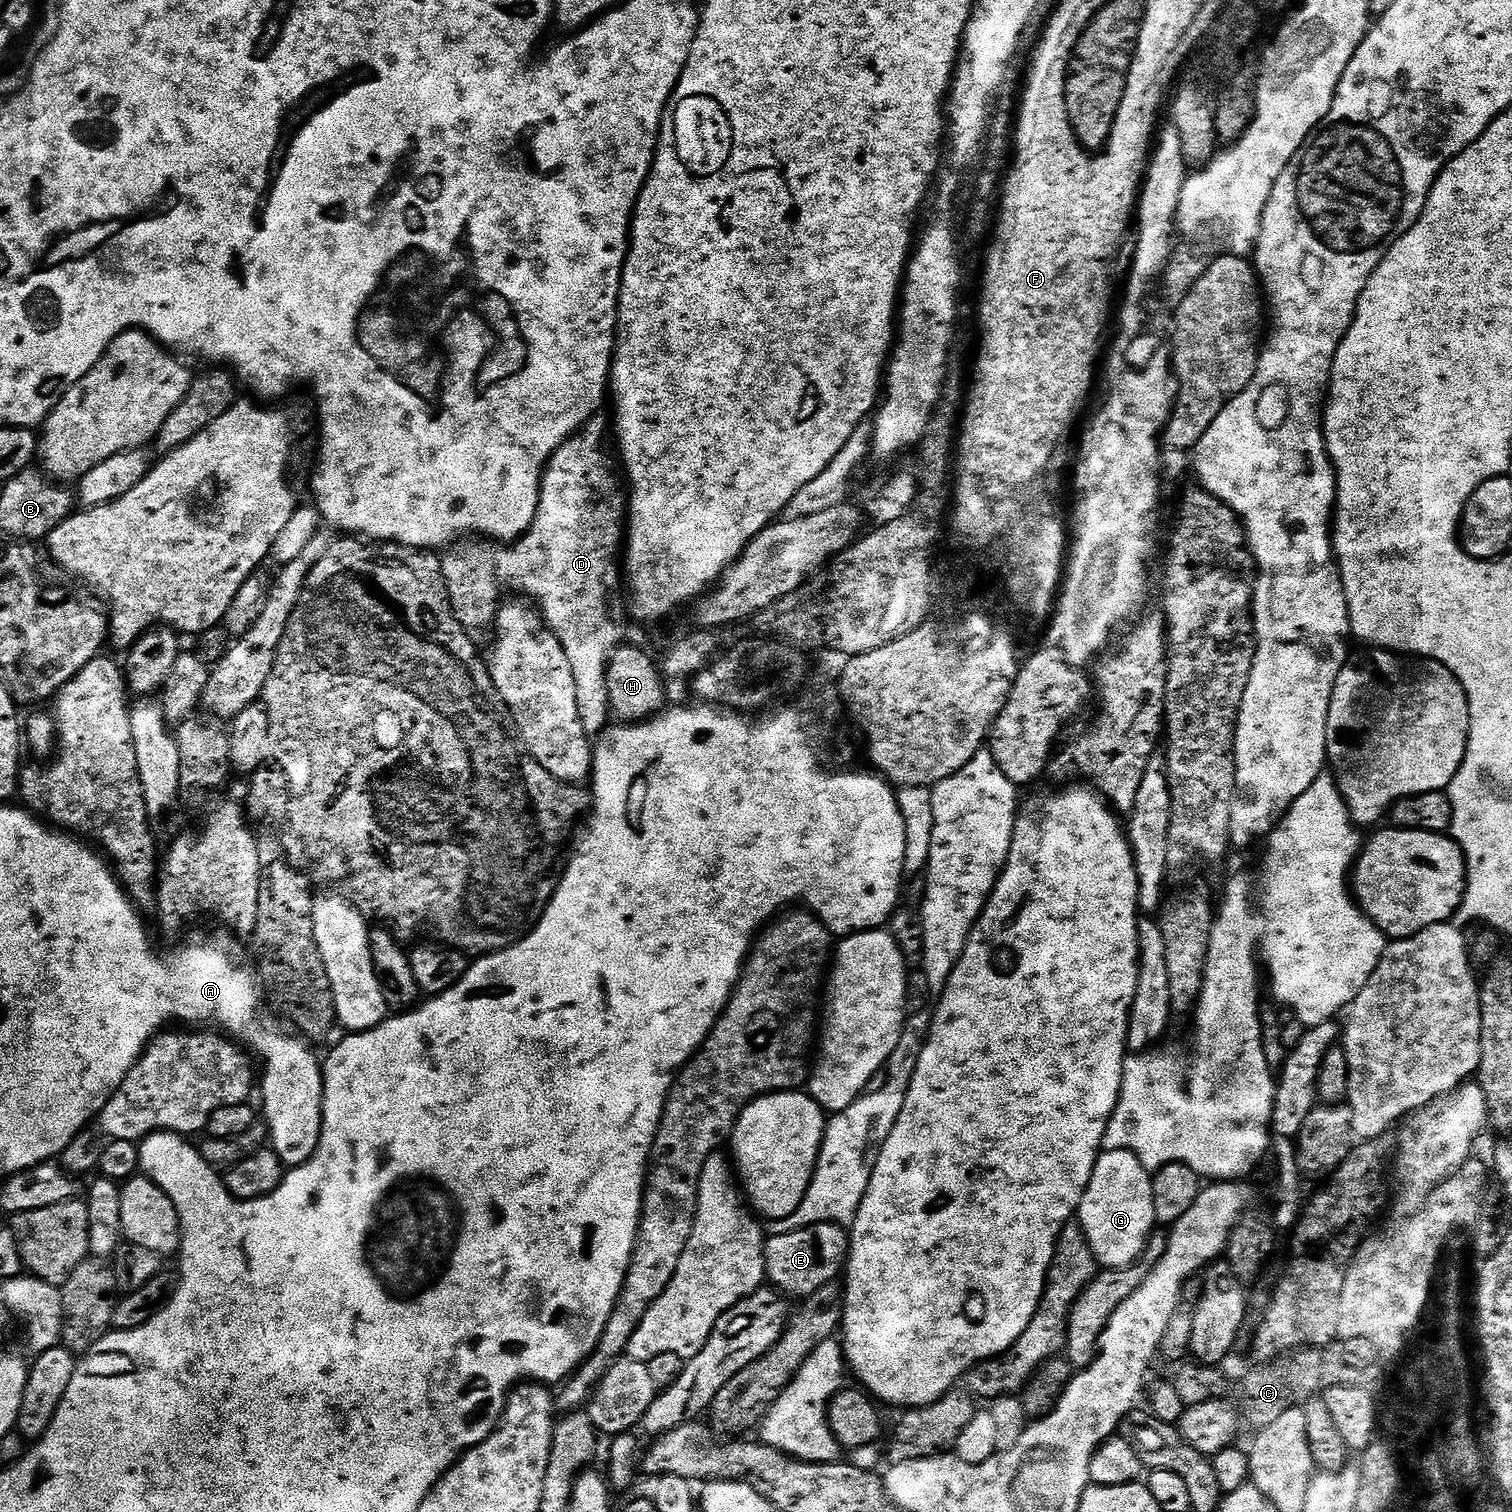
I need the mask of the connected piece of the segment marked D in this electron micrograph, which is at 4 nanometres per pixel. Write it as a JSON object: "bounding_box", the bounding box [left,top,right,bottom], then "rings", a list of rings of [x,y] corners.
{"bounding_box":[496,414,626,734],"rings":[[[597,414],[580,429],[576,435],[561,446],[560,449],[548,459],[548,466],[544,469],[544,474],[540,478],[540,501],[538,502],[538,510],[534,516],[534,522],[528,527],[524,535],[519,540],[511,541],[507,545],[505,552],[501,551],[496,557],[496,573],[499,574],[501,581],[505,585],[508,584],[513,588],[513,593],[523,594],[529,601],[534,602],[538,609],[539,616],[545,628],[549,632],[553,632],[558,638],[558,642],[562,642],[562,646],[566,650],[566,654],[570,658],[570,666],[576,675],[576,689],[578,690],[578,718],[582,722],[582,726],[589,734],[600,734],[609,727],[610,709],[608,706],[608,691],[606,690],[606,670],[610,658],[621,647],[620,640],[620,624],[616,621],[616,616],[612,613],[612,587],[616,584],[616,576],[618,580],[618,557],[622,552],[622,541],[626,536],[626,488],[622,483],[622,476],[619,471],[612,472],[612,464],[608,461],[608,448],[604,445],[604,439],[609,439],[610,424],[603,420],[603,415]]]}

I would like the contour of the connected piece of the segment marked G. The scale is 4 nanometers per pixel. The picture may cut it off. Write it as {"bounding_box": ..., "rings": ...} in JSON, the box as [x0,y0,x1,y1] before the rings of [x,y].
{"bounding_box":[1078,1148,1157,1269],"rings":[[[1125,1148],[1101,1151],[1080,1203],[1078,1223],[1101,1269],[1128,1268],[1141,1259],[1157,1222],[1152,1176],[1149,1169],[1141,1166],[1136,1155]]]}

